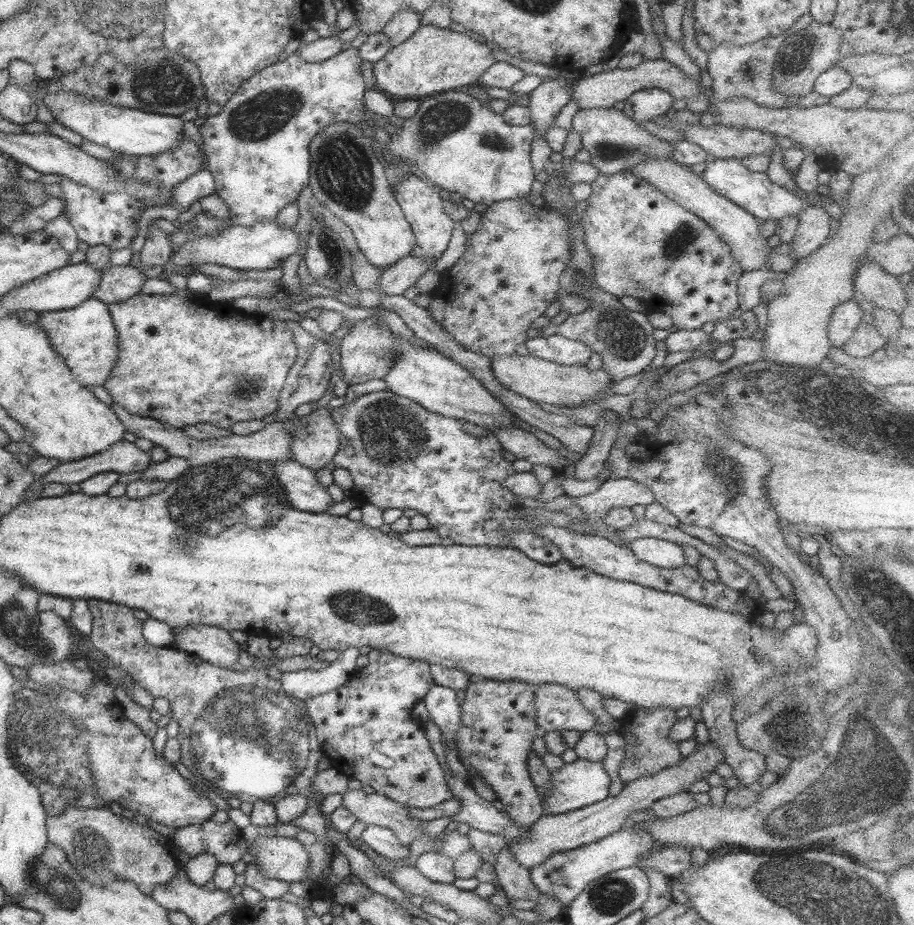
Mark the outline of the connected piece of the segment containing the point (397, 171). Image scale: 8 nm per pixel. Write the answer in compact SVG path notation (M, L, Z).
M465 89L452 90L430 95L428 100L419 104L418 111L398 127L391 136L386 150L398 158L396 164L388 163L385 167L386 176L392 186L411 174L409 168L421 170L428 177L429 183L438 185L441 191L458 192L460 196L490 205L502 200L524 199L530 193L533 182L533 169L530 160L530 144L536 136L536 128L532 124L514 126L506 124L500 114L495 114L480 100L470 96Z

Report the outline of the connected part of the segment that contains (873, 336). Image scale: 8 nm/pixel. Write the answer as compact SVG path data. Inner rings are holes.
M862 322L858 324L858 328L852 332L852 336L846 340L841 349L855 357L872 357L872 354L878 348L888 347L886 338L882 337L880 332L873 324Z

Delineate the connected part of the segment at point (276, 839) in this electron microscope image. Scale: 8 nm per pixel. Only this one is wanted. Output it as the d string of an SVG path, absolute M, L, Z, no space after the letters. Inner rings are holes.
M261 834L249 845L250 854L256 857L256 864L266 878L278 879L284 882L300 882L306 878L306 869L310 865L310 854L304 845L296 838L281 836L265 837Z

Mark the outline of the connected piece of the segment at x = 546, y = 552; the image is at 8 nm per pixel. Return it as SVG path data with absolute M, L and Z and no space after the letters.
M515 531L509 534L512 548L522 551L530 560L553 565L564 560L561 549L544 536L534 535L531 531Z

